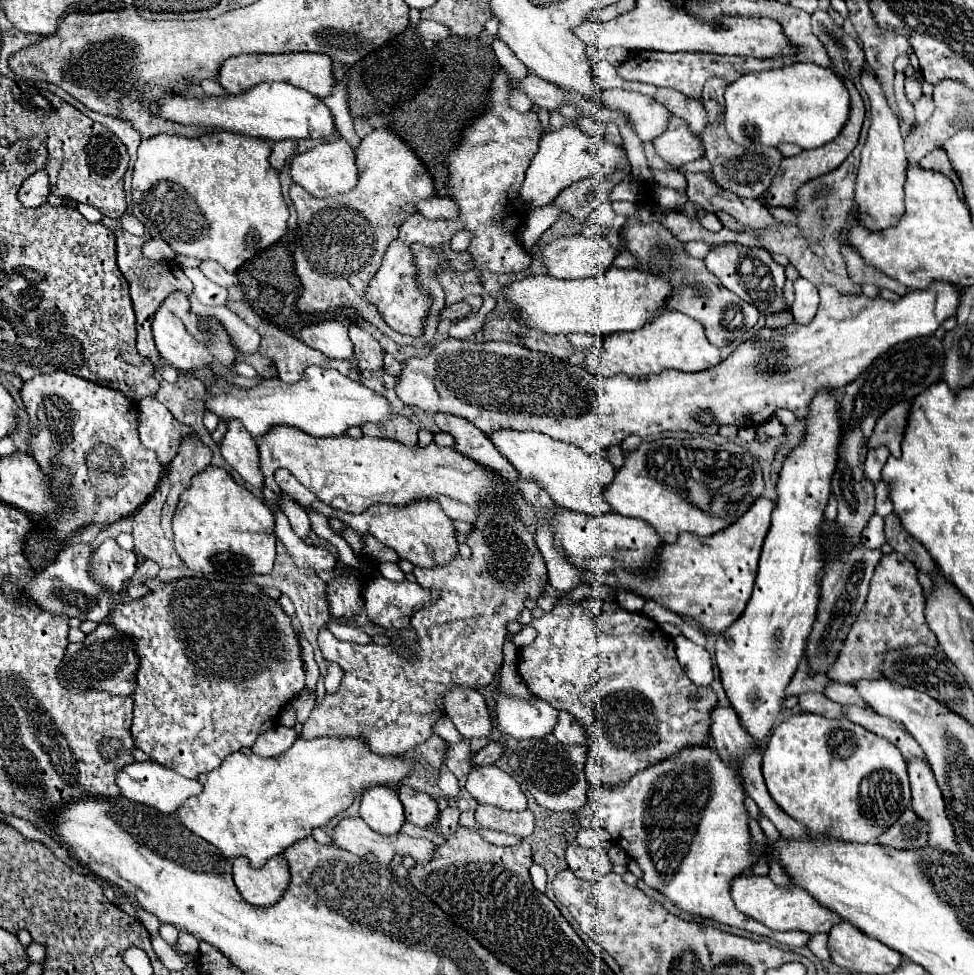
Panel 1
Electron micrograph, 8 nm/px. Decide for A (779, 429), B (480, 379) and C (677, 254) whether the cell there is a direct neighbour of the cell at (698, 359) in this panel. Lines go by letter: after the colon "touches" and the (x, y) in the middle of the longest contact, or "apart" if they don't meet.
A: apart
B: touches (648, 375)
C: touches (699, 323)

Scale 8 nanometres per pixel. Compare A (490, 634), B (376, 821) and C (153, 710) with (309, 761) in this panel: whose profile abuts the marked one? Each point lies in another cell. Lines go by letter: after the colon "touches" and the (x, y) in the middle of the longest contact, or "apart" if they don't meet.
A: touches (353, 735)
B: touches (381, 785)
C: touches (220, 763)

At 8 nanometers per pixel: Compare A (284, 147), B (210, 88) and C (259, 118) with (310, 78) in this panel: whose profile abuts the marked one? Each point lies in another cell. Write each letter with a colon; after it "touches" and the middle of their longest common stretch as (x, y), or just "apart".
A: apart
B: touches (223, 86)
C: touches (279, 81)

